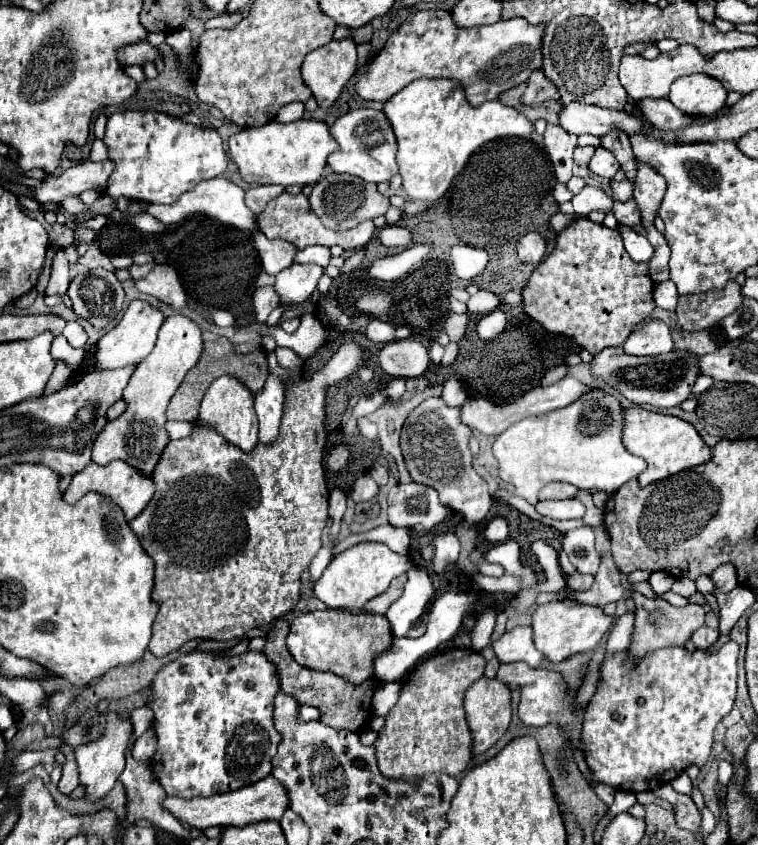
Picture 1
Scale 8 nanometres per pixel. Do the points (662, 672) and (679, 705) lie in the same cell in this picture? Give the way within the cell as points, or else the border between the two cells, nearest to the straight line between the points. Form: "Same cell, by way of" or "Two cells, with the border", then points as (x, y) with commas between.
Same cell, by way of (678, 697)

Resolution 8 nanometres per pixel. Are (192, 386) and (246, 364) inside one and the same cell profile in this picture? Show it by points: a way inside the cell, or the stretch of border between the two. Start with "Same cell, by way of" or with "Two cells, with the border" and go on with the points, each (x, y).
Same cell, by way of (239, 364)

